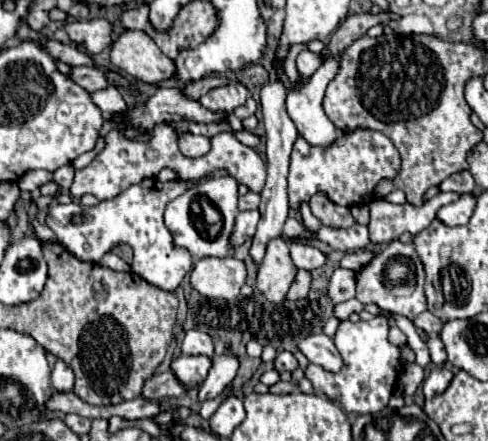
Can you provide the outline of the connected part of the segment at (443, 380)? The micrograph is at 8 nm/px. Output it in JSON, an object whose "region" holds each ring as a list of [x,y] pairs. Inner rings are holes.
{"region":[[[447,367],[431,369],[431,373],[423,381],[425,397],[433,397],[433,395],[443,393],[447,389],[447,385],[451,383],[451,379],[453,379],[453,371],[451,369],[447,369]]]}

